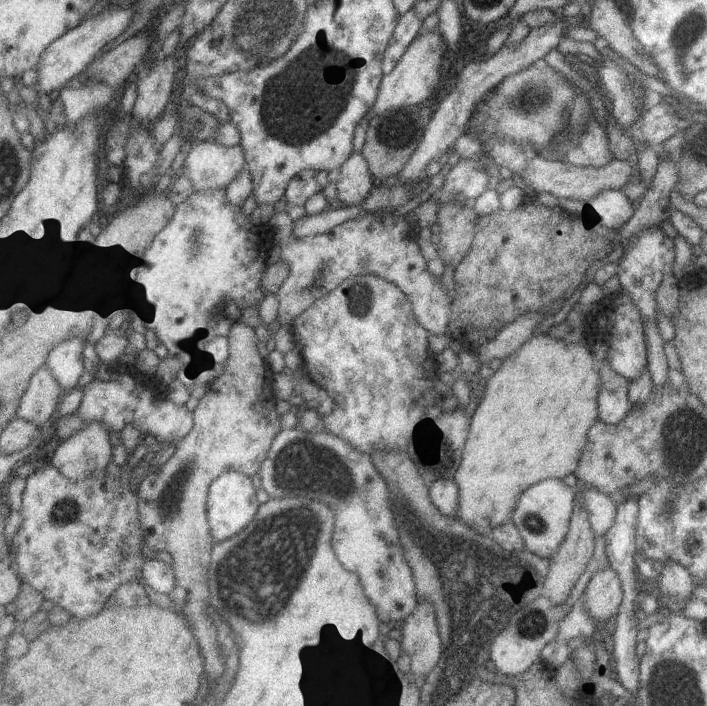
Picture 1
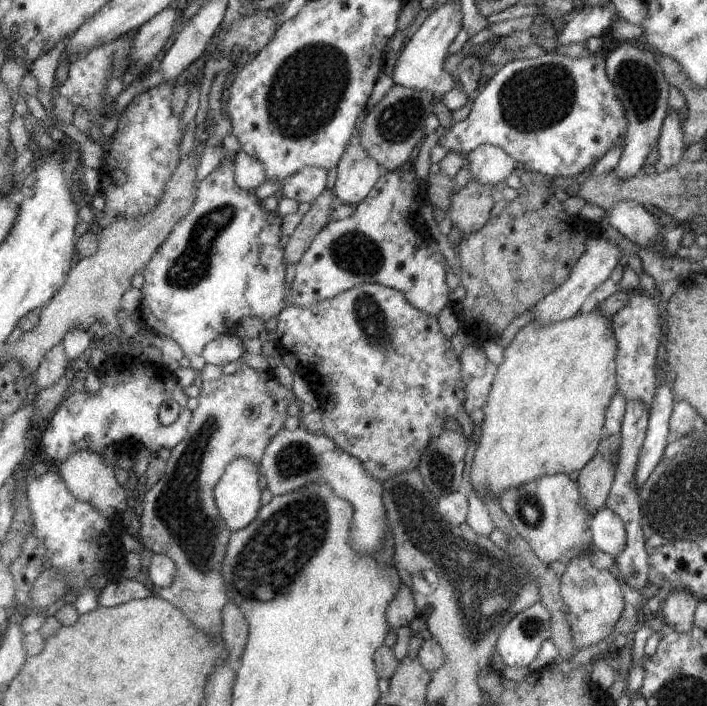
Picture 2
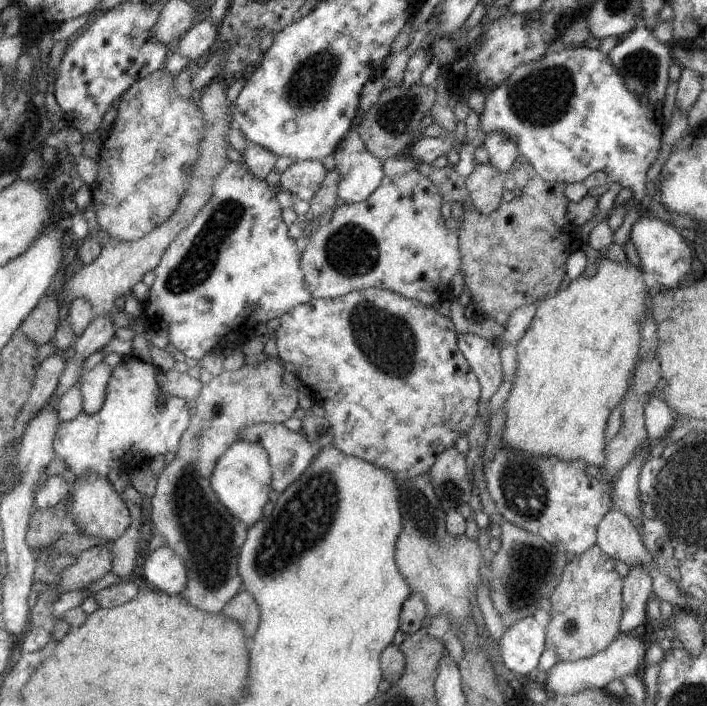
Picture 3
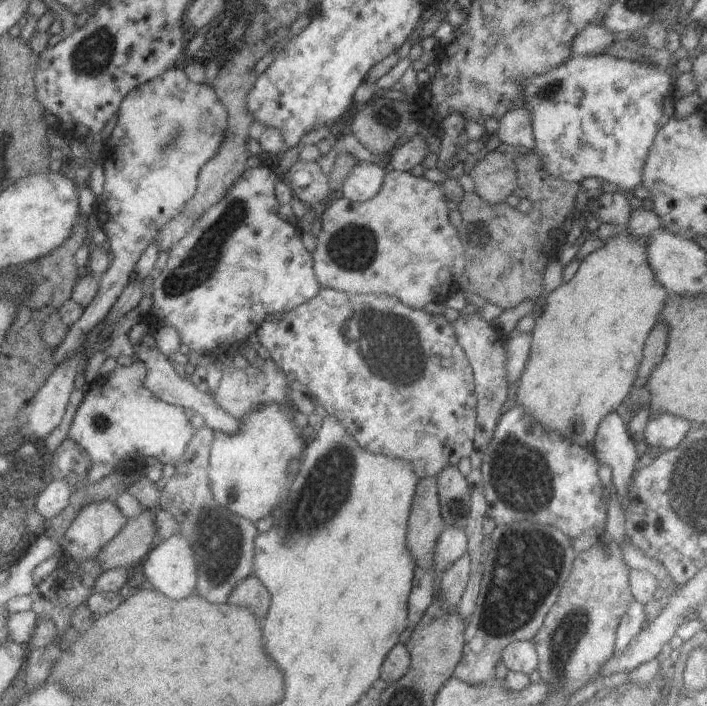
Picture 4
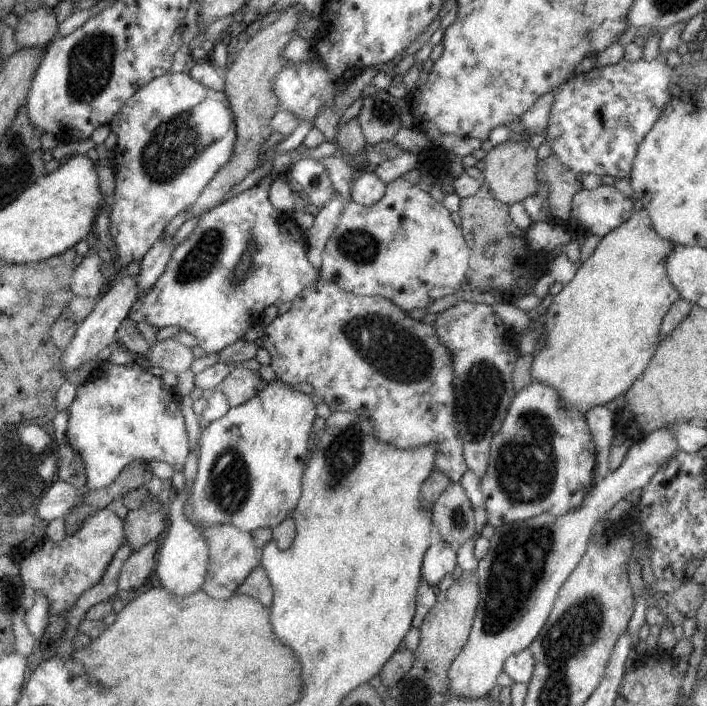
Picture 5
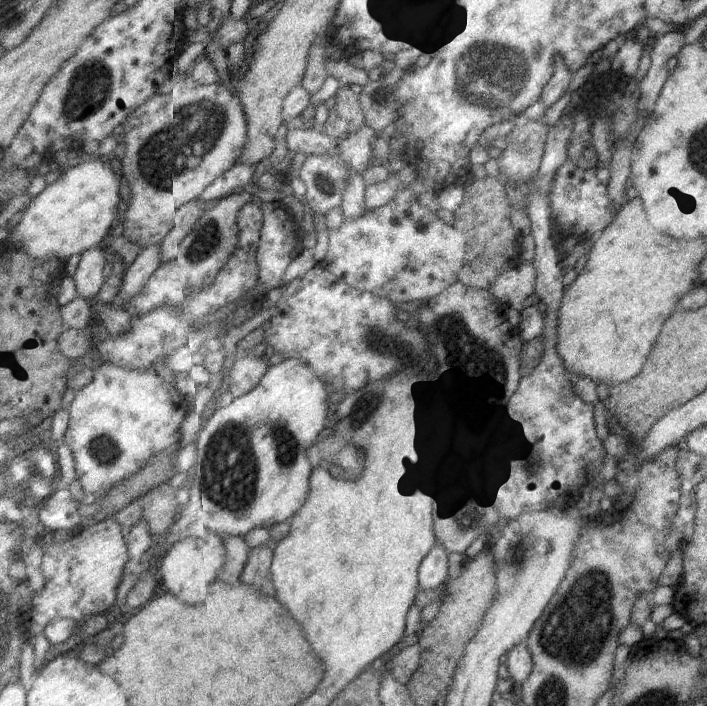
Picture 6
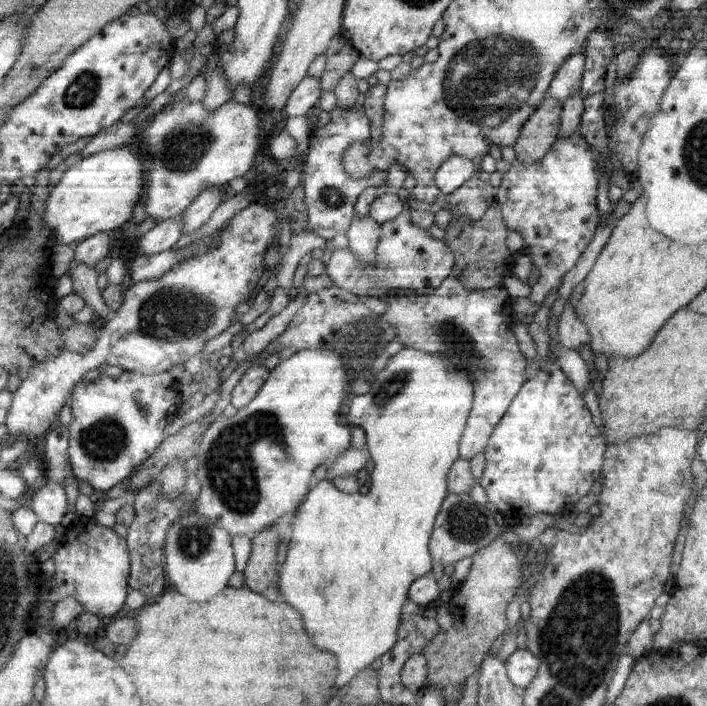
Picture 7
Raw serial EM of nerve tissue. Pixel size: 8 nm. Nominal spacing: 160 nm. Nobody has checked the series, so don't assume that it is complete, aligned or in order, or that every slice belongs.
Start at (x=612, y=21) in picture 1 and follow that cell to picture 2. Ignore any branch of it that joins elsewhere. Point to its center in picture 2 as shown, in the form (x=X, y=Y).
(x=702, y=103)

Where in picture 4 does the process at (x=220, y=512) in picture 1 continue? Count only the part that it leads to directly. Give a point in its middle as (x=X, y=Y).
(x=248, y=469)

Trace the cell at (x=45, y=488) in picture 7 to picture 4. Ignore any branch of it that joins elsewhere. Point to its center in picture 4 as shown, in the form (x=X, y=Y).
(x=57, y=495)

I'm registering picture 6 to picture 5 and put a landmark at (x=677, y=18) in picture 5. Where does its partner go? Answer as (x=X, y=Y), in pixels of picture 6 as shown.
(x=677, y=11)

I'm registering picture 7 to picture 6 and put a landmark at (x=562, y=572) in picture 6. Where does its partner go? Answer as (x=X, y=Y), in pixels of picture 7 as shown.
(x=562, y=579)

